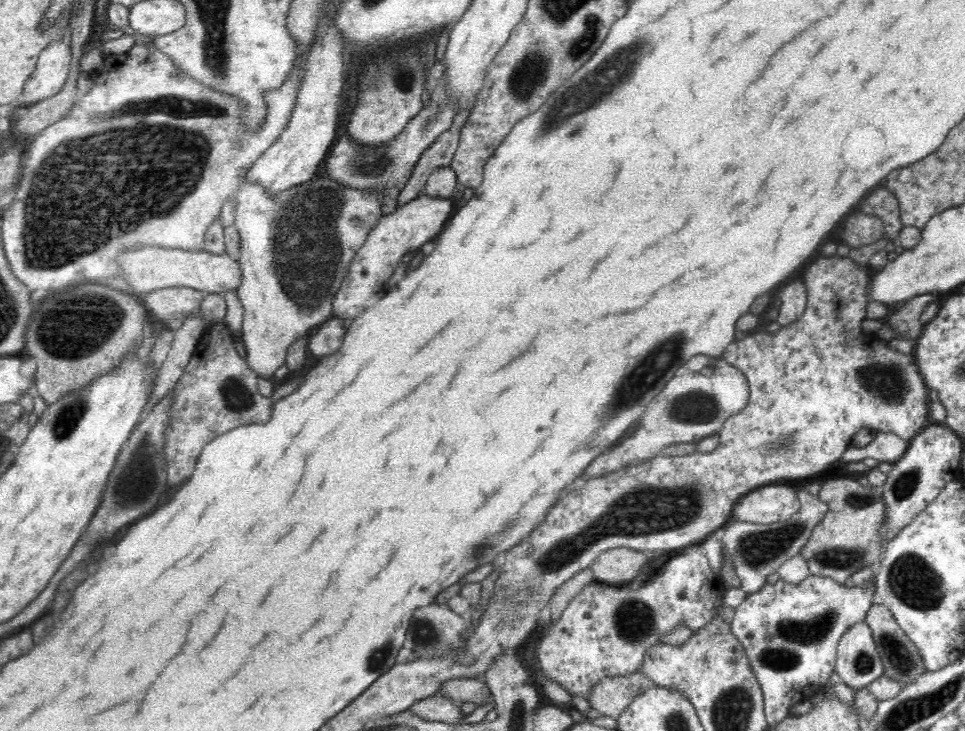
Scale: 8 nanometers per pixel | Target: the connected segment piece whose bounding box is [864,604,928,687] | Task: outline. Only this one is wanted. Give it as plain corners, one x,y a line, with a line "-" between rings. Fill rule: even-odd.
873,604
866,613
865,624
872,630
877,651
884,665
884,675
902,681
904,687
926,671
916,645
900,629
891,610

